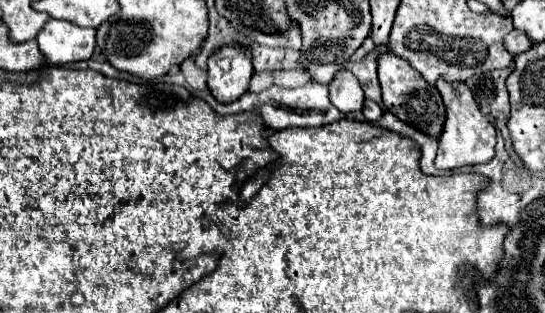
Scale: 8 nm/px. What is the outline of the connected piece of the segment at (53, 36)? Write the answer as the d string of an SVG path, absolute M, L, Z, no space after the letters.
M49 19L37 33L39 51L51 65L67 65L89 59L95 47L95 29L77 27L69 21Z

